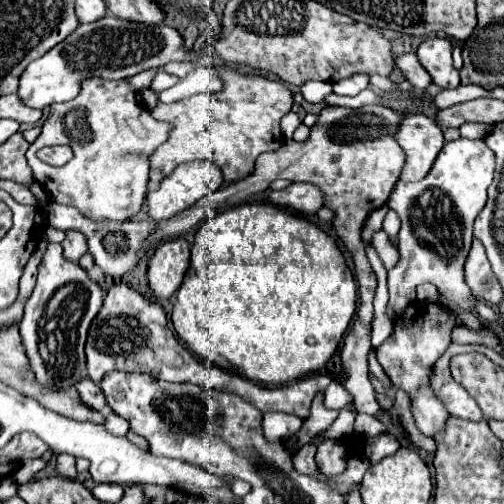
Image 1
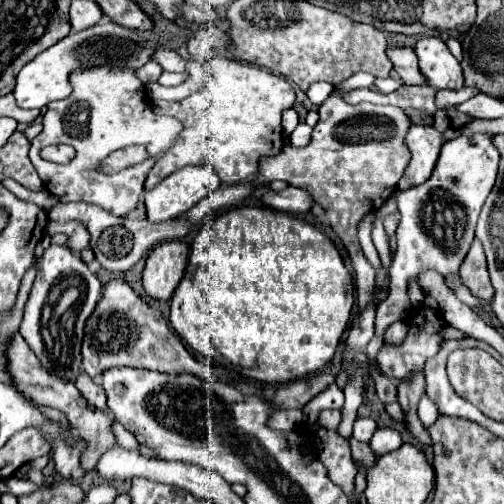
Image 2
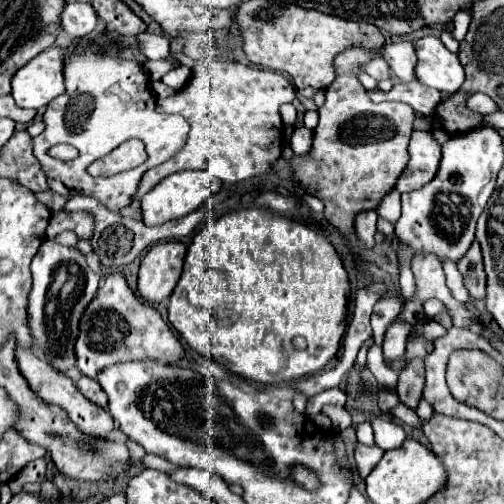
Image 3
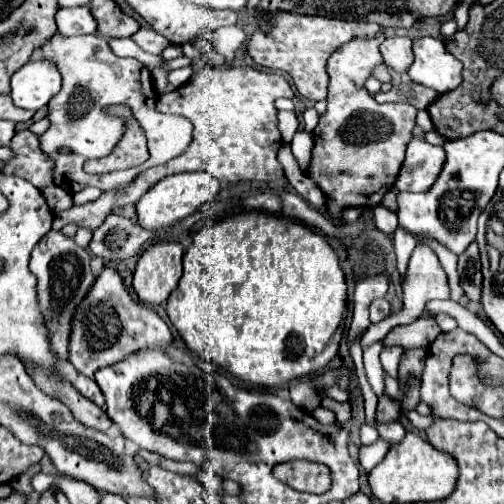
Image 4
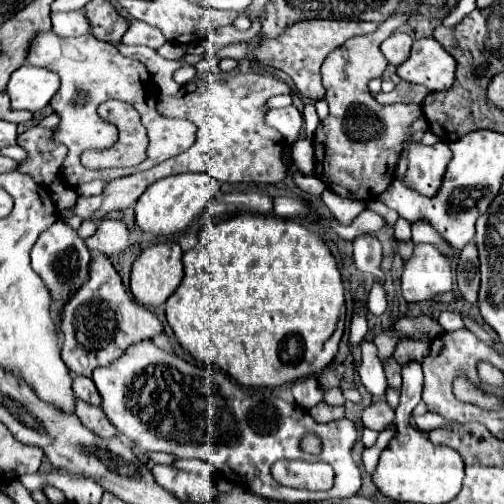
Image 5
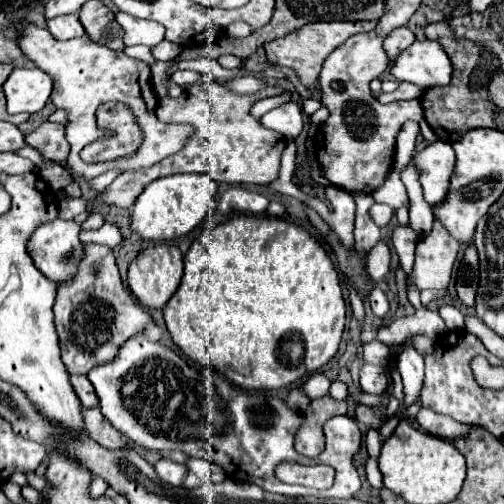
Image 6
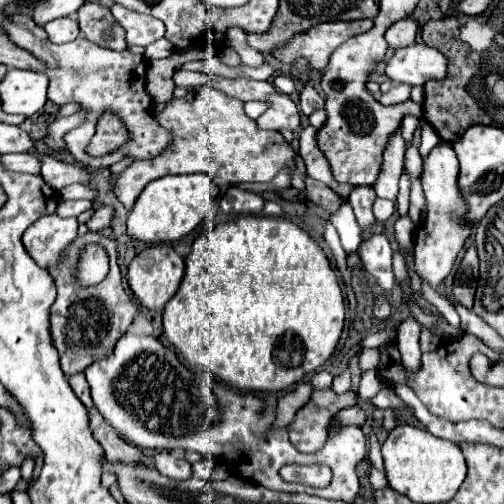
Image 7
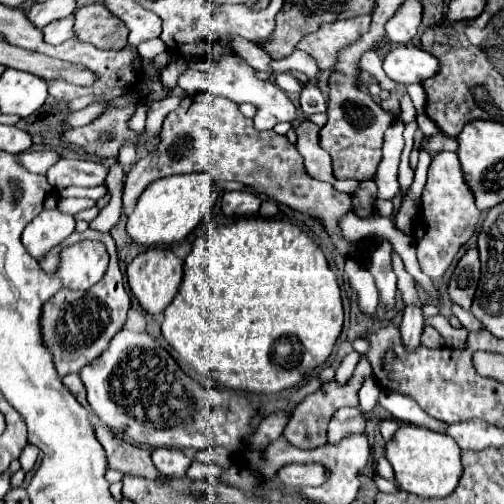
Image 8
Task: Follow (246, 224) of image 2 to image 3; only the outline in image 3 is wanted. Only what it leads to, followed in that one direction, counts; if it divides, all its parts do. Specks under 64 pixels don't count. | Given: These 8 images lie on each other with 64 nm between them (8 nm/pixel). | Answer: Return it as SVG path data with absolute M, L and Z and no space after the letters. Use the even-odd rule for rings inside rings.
M265 208L234 210L234 212L228 212L219 217L213 223L206 223L205 227L192 238L192 244L188 246L188 254L186 254L186 246L182 242L176 242L176 240L154 244L148 250L148 254L144 256L144 260L140 264L140 272L138 272L138 292L146 300L158 304L158 302L164 302L164 300L170 298L170 304L168 304L170 316L168 316L168 320L176 328L176 332L188 342L188 346L192 350L216 360L218 364L222 364L230 372L236 372L236 374L240 374L244 378L250 378L250 380L256 380L256 382L264 382L264 384L298 380L298 378L302 378L306 374L322 370L334 358L334 354L338 352L340 338L342 338L342 334L346 330L348 288L350 288L348 272L344 270L336 248L328 242L328 239L319 230L307 223L293 220L290 216L276 216L276 212Z

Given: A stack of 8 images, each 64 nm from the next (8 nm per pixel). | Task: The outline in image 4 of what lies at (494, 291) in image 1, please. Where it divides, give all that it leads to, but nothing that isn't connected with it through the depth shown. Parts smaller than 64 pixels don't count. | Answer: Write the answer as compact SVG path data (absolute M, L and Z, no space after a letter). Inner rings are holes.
M472 242L464 254L458 258L458 272L460 272L460 282L470 300L480 300L482 296L482 270L480 270L480 254L478 254L478 244Z

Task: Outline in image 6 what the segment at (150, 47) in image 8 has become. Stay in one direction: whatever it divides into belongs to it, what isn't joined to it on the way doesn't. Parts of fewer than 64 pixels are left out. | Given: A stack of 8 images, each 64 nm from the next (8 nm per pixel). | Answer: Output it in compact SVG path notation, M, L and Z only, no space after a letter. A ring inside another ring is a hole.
M164 40L164 42L160 42L158 46L152 48L152 54L154 54L158 60L164 60L164 62L170 62L170 60L178 58L180 52L182 52L180 44L172 44L172 42L168 42L168 40Z

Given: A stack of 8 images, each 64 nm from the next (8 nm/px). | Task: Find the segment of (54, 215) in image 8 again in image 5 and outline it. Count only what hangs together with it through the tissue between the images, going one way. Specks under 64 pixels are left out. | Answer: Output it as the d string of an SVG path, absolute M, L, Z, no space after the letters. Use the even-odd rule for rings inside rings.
M58 220L46 232L42 232L40 238L36 240L36 244L32 248L32 268L36 270L36 274L42 278L42 282L46 284L46 288L50 292L50 298L52 298L50 312L52 312L52 318L58 328L58 314L60 314L62 306L68 302L72 292L76 292L76 288L80 288L80 284L84 284L84 280L88 280L90 250L78 238L76 230L72 230L66 222Z

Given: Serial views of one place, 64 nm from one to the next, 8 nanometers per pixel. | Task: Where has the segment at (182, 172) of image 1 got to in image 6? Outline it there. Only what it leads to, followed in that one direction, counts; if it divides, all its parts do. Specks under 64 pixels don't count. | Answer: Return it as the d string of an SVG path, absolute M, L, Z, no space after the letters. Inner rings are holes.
M174 174L158 178L144 188L132 208L132 230L144 240L164 242L186 236L198 222L204 220L216 196L216 182L208 174Z

